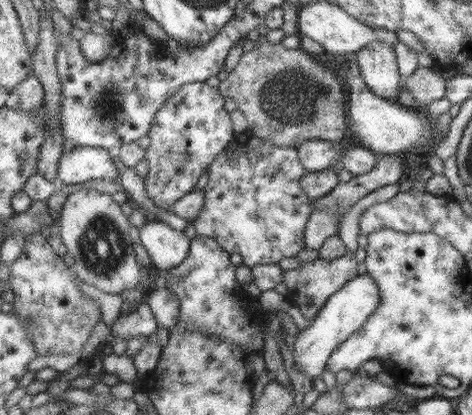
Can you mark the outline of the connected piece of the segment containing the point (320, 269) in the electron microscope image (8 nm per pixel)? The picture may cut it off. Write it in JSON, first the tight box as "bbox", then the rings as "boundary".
{"bbox":[281,251,358,321],"boundary":[[[346,251],[345,254],[333,260],[322,259],[318,256],[311,261],[300,262],[296,268],[282,270],[281,282],[286,286],[291,303],[300,310],[307,321],[311,321],[336,290],[339,290],[348,280],[358,275],[355,269],[356,264],[357,260],[351,251]]]}

